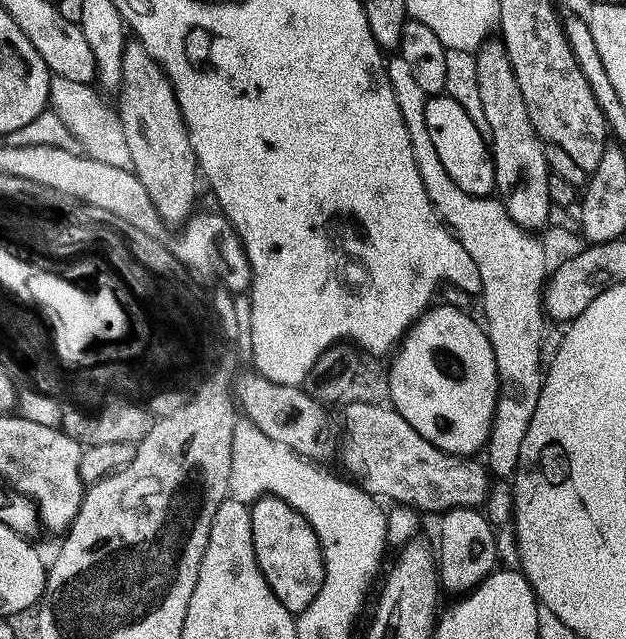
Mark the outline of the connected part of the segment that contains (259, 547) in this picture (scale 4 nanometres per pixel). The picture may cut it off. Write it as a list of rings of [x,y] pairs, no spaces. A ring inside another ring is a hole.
[[[261,497],[255,501],[250,506],[250,518],[256,563],[268,587],[272,587],[272,595],[284,603],[289,613],[302,613],[304,607],[316,599],[316,591],[320,591],[320,583],[324,579],[322,548],[318,536],[302,515],[278,497]]]

